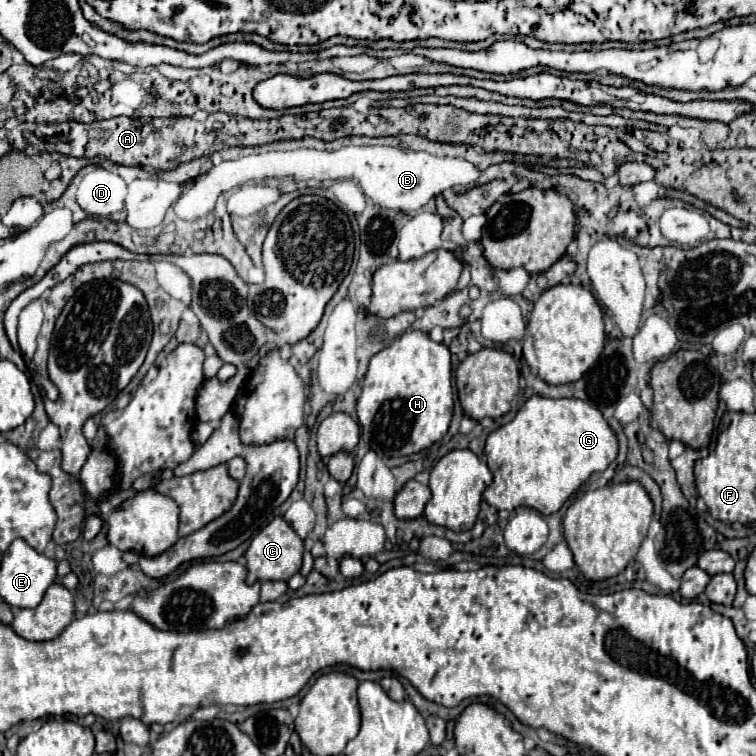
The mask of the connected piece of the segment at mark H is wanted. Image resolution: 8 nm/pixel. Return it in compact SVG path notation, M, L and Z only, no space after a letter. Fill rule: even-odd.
M406 330L372 356L358 398L358 422L362 440L386 458L410 456L438 442L450 426L454 398L450 350L434 342L426 332Z

